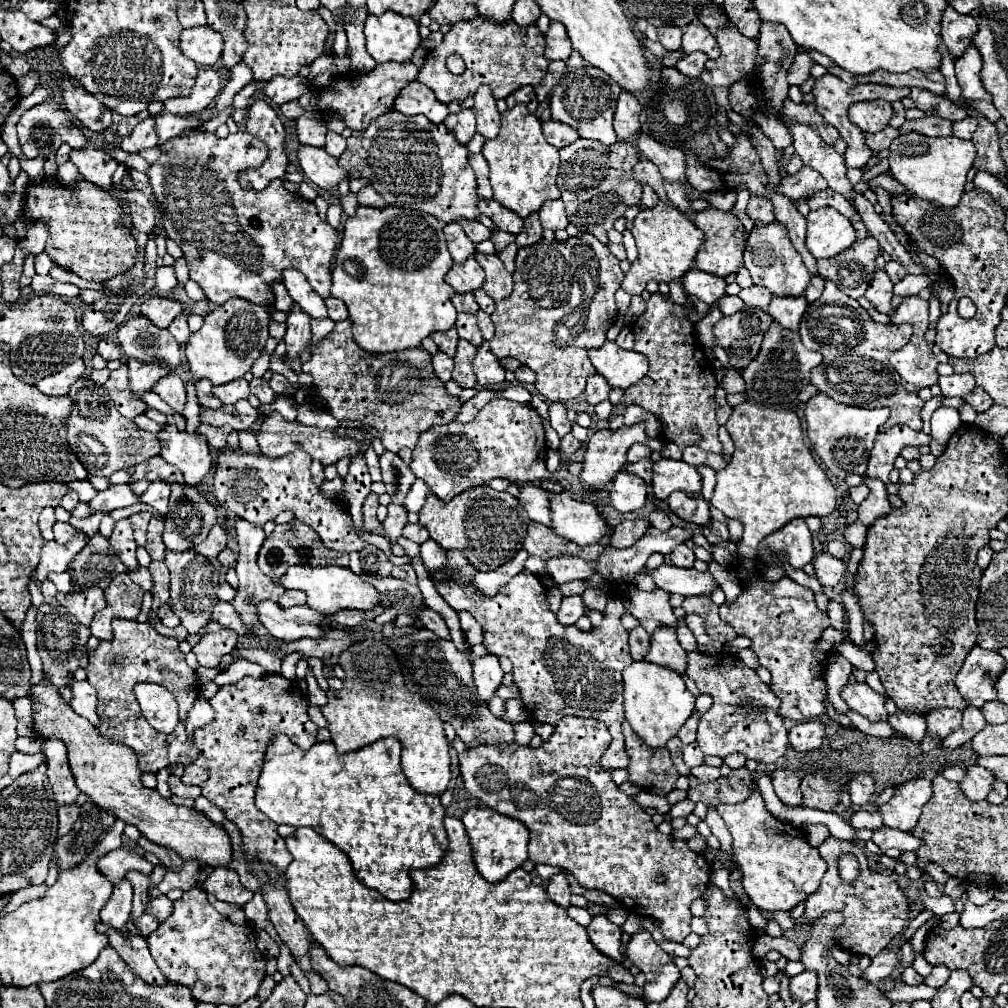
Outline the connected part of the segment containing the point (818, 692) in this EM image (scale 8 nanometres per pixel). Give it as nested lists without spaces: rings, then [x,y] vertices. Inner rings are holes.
[[[752,574],[742,580],[742,594],[738,596],[738,600],[732,604],[726,602],[720,606],[720,618],[726,624],[730,624],[738,632],[738,636],[746,636],[752,640],[750,648],[758,656],[760,664],[766,666],[772,674],[770,690],[780,698],[778,714],[784,720],[792,720],[798,724],[798,722],[808,722],[808,720],[816,720],[824,716],[826,694],[828,694],[828,688],[824,682],[824,674],[828,668],[828,652],[822,652],[818,648],[818,642],[822,638],[822,632],[830,628],[830,620],[824,612],[818,610],[814,602],[814,592],[810,588],[796,584],[788,576],[778,582],[768,582],[766,578]]]

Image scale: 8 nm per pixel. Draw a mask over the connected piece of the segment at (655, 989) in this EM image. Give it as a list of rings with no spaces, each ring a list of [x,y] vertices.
[[[646,930],[630,936],[626,958],[646,976],[646,984],[642,986],[642,1000],[646,1002],[662,1002],[680,978],[680,970],[674,966],[672,958]]]

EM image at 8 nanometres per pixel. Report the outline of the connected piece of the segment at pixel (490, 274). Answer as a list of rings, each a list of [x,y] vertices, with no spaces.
[[[476,254],[478,264],[486,272],[484,290],[492,300],[504,300],[512,294],[512,274],[504,270],[502,260],[496,254]]]

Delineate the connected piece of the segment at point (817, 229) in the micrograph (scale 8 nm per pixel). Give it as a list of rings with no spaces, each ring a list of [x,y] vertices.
[[[818,208],[806,216],[808,220],[808,234],[806,246],[810,254],[818,258],[832,258],[842,250],[848,250],[850,244],[856,240],[856,232],[850,220],[838,210],[832,208]]]

